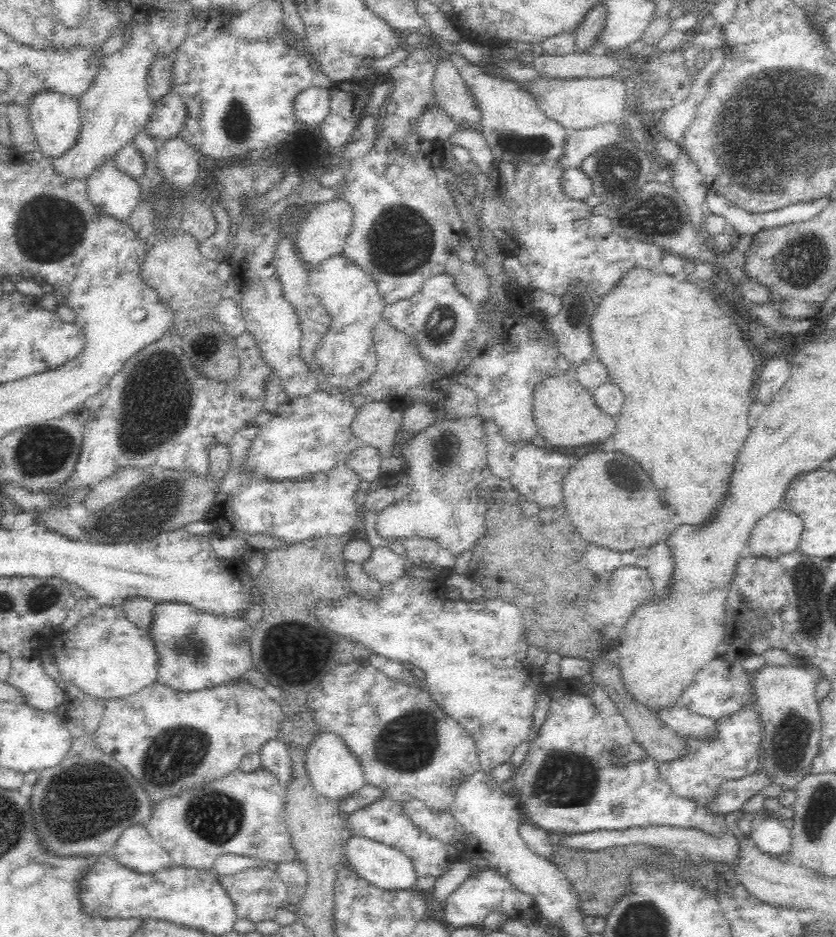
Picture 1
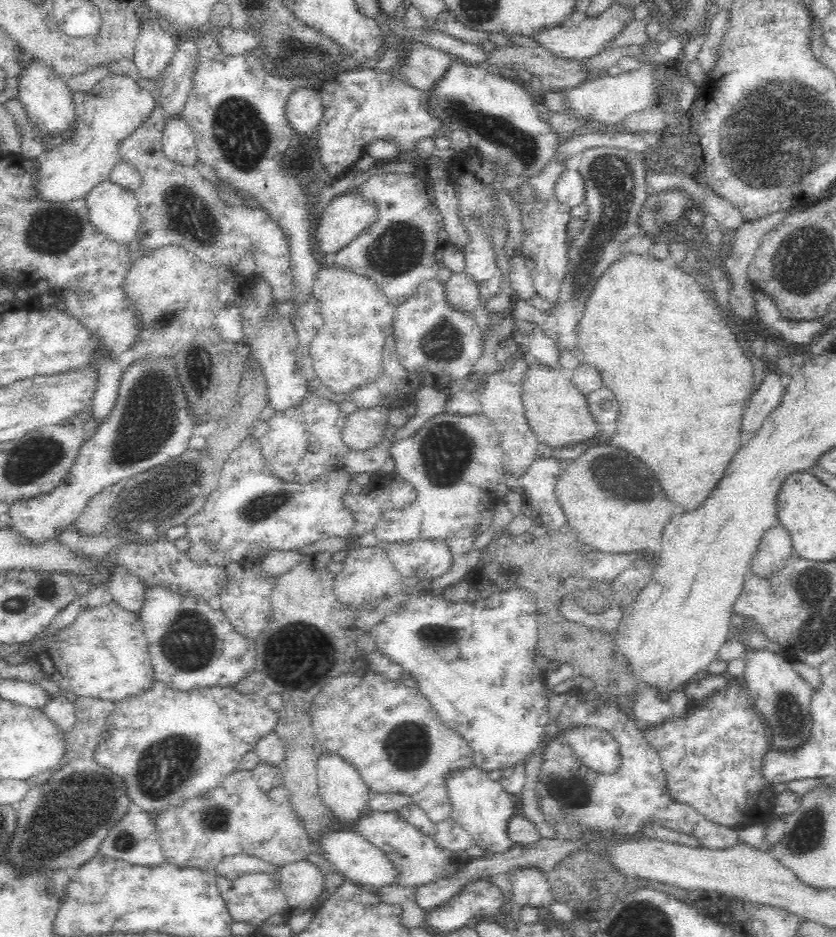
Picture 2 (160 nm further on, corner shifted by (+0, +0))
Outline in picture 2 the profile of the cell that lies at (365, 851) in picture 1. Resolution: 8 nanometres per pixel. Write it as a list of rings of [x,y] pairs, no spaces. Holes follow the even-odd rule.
[[[351,826],[344,827],[341,830],[338,828],[330,830],[321,838],[321,846],[323,846],[323,850],[329,858],[329,865],[352,882],[379,889],[382,886],[399,884],[401,881],[399,880],[401,877],[399,868],[396,868],[388,854],[360,836]]]

